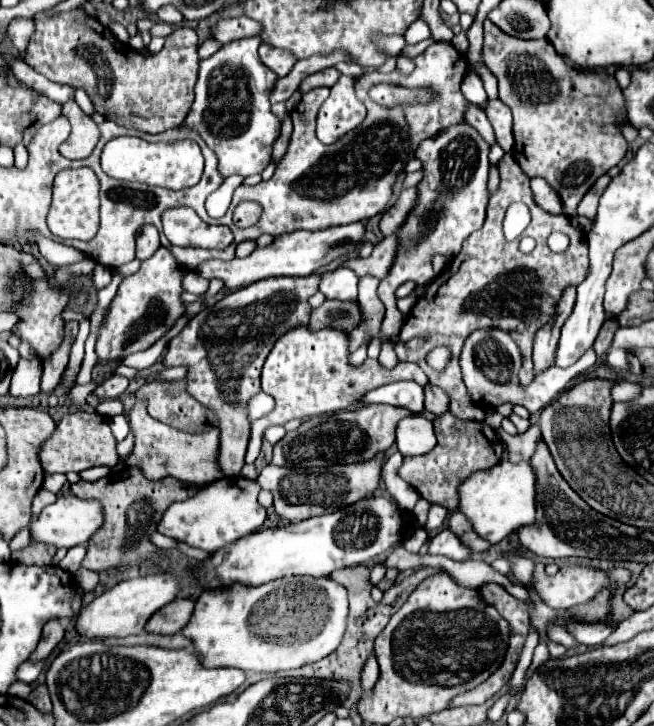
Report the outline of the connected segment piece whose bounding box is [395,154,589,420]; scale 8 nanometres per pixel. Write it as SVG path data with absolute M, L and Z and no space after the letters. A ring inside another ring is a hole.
M505 154L503 160L499 162L499 176L501 176L501 184L489 200L487 220L483 228L479 232L473 232L465 240L461 252L447 266L447 280L441 274L427 286L427 296L417 300L417 304L413 306L407 322L399 332L399 342L395 350L400 362L413 362L423 366L425 374L429 376L429 382L441 386L451 396L449 412L467 420L483 420L483 410L475 408L461 380L459 352L465 338L473 330L483 326L495 326L513 334L515 342L523 352L523 366L519 372L519 380L521 384L529 384L529 380L533 380L531 354L533 354L535 332L551 320L551 316L555 314L555 304L559 302L559 296L563 296L565 288L581 284L587 278L587 268L589 268L589 258L587 258L589 246L585 234L579 228L575 228L571 220L567 220L567 216L549 214L535 204L533 192L529 188L529 178L521 172L519 164L515 164L515 158L511 154ZM513 202L525 202L531 210L531 224L525 230L525 236L533 236L537 242L531 254L521 254L517 250L517 242L507 242L505 238L501 238L501 222L505 210ZM553 230L571 236L571 244L567 252L553 254L549 250L547 236ZM421 332L431 334L427 346L419 352L407 350L405 342ZM435 344L443 344L451 350L451 360L441 372L433 370L425 360L425 356L429 354L431 348L435 348Z

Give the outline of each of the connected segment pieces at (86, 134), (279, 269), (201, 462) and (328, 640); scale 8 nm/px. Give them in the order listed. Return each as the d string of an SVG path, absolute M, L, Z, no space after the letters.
M75 100L65 102L61 114L67 116L71 124L71 138L65 142L65 158L87 158L99 140L97 124L77 106Z
M355 222L355 224L345 224L345 226L333 226L317 232L309 230L299 230L293 234L285 234L273 240L267 248L255 248L255 252L247 258L233 258L229 262L225 260L205 260L197 266L197 272L211 280L211 278L221 278L227 288L235 290L241 286L249 286L253 282L259 282L263 278L273 278L273 276L309 276L317 272L319 268L331 264L333 260L345 258L351 252L359 250L359 244L365 234L365 224Z
M135 400L135 404L129 410L129 424L131 432L135 434L135 450L131 458L125 460L127 466L143 466L143 474L147 474L151 480L159 480L165 474L171 474L177 480L191 482L197 486L213 484L223 476L223 470L219 466L219 430L211 428L205 434L187 434L173 430L157 420L153 420L147 412L145 401Z
M287 576L263 586L233 584L227 588L205 590L195 604L193 616L183 628L183 634L193 640L193 646L199 656L203 656L203 664L207 664L207 668L231 666L243 668L245 672L275 674L281 670L291 670L309 662L317 662L335 652L347 628L347 614L349 600L347 590L341 584L335 584L331 578Z

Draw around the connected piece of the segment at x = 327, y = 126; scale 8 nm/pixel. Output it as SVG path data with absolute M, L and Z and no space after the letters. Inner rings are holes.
M341 76L339 84L331 88L329 98L319 110L317 138L323 144L333 144L339 136L359 126L365 118L363 102L355 96L355 80Z

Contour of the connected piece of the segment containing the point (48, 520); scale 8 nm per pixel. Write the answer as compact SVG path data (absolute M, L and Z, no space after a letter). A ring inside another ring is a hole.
M59 496L55 504L43 508L39 518L31 524L31 538L37 542L53 544L57 548L87 546L89 538L103 526L103 506L97 500L81 500L77 496Z

